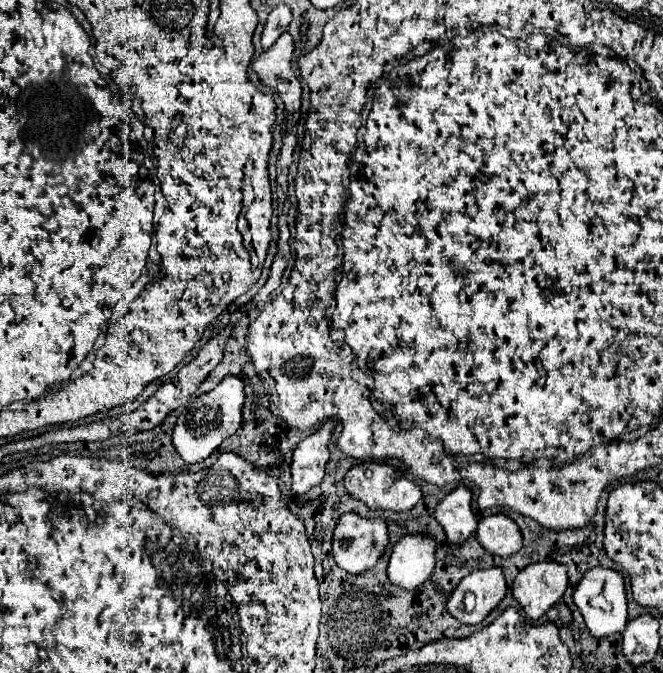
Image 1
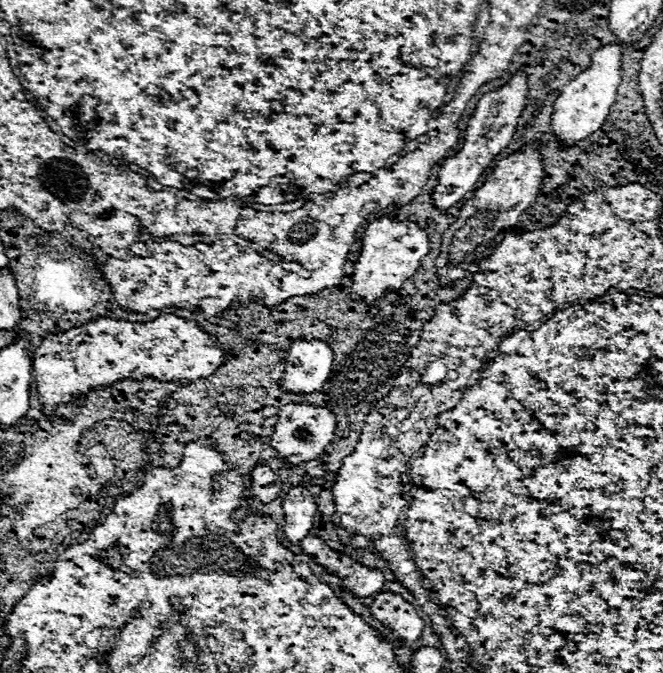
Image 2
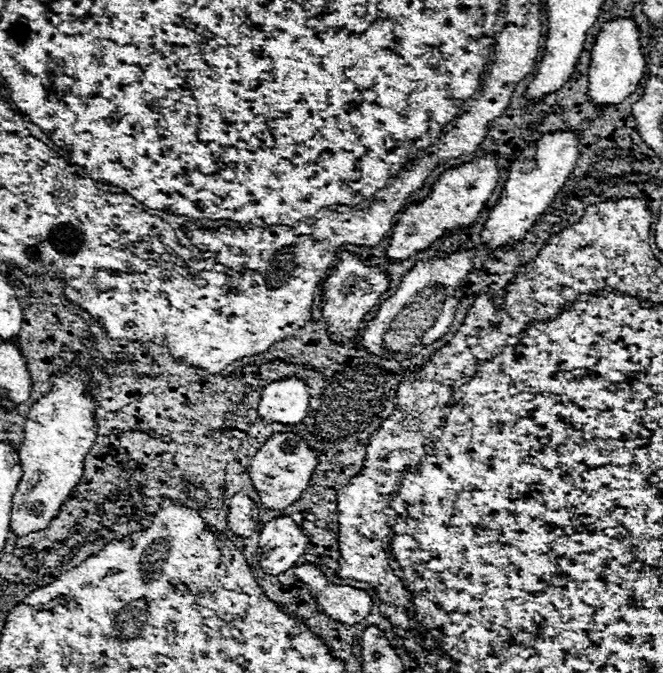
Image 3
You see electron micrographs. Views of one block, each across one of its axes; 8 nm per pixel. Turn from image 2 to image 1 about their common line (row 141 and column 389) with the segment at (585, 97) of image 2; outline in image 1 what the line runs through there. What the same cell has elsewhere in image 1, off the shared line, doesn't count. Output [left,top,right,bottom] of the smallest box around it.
[388,534,434,590]

